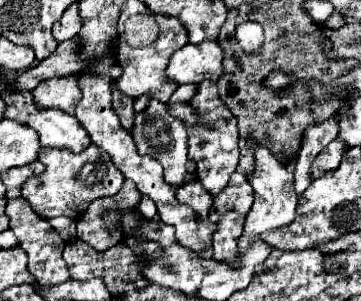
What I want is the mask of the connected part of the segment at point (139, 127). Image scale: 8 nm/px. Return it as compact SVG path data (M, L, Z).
M151 100L149 108L141 114L135 114L135 130L133 140L137 144L137 152L155 158L165 168L165 182L171 186L183 186L189 174L195 174L195 162L187 156L187 132L181 120L173 118L167 110L167 104L159 100Z

